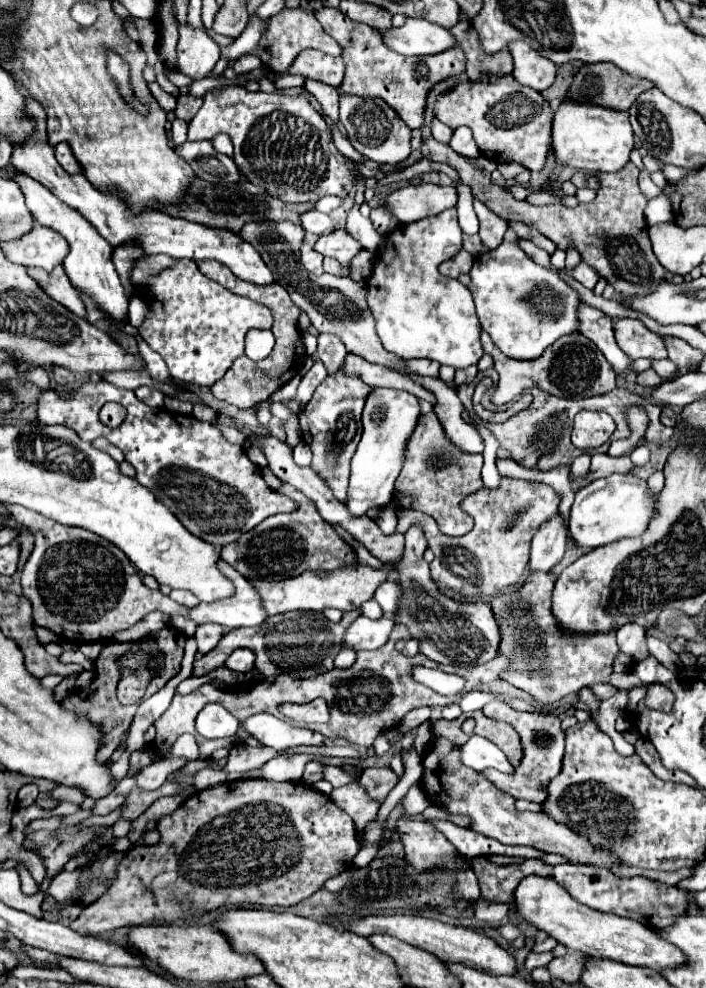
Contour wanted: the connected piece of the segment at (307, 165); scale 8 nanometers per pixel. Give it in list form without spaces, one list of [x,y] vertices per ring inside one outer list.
[[[239,85],[213,89],[203,97],[201,109],[189,121],[187,137],[197,141],[197,139],[213,139],[219,133],[231,137],[235,147],[235,163],[239,171],[247,175],[247,181],[263,187],[269,195],[279,197],[281,201],[319,201],[325,195],[345,197],[357,181],[355,173],[349,169],[349,159],[335,147],[329,125],[315,111],[305,93],[299,93],[297,97],[283,93],[265,93],[265,91],[249,93],[245,87]]]

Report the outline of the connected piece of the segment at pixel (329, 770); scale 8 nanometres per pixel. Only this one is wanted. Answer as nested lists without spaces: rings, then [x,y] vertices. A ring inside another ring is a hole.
[[[327,765],[323,769],[323,779],[327,779],[333,787],[339,787],[339,785],[347,785],[351,781],[357,781],[355,775],[349,775],[345,771],[341,771],[339,767],[333,767],[333,765]]]

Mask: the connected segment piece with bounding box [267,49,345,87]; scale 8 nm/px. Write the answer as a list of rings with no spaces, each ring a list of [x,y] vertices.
[[[305,49],[295,57],[293,65],[287,71],[283,71],[283,73],[269,71],[267,79],[275,81],[277,77],[283,77],[283,75],[303,75],[303,77],[309,77],[309,79],[335,87],[341,83],[343,73],[345,73],[345,69],[343,69],[341,57],[331,57],[317,49]]]

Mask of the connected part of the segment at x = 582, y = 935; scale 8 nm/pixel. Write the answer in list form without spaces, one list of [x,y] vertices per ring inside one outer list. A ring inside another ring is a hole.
[[[527,875],[513,891],[513,897],[515,915],[519,919],[545,931],[549,937],[557,939],[557,943],[565,945],[569,951],[581,951],[591,957],[613,959],[619,963],[649,967],[655,971],[661,971],[665,967],[677,967],[683,963],[683,953],[679,953],[675,945],[659,939],[647,925],[581,905],[561,885],[557,885],[553,877]]]

